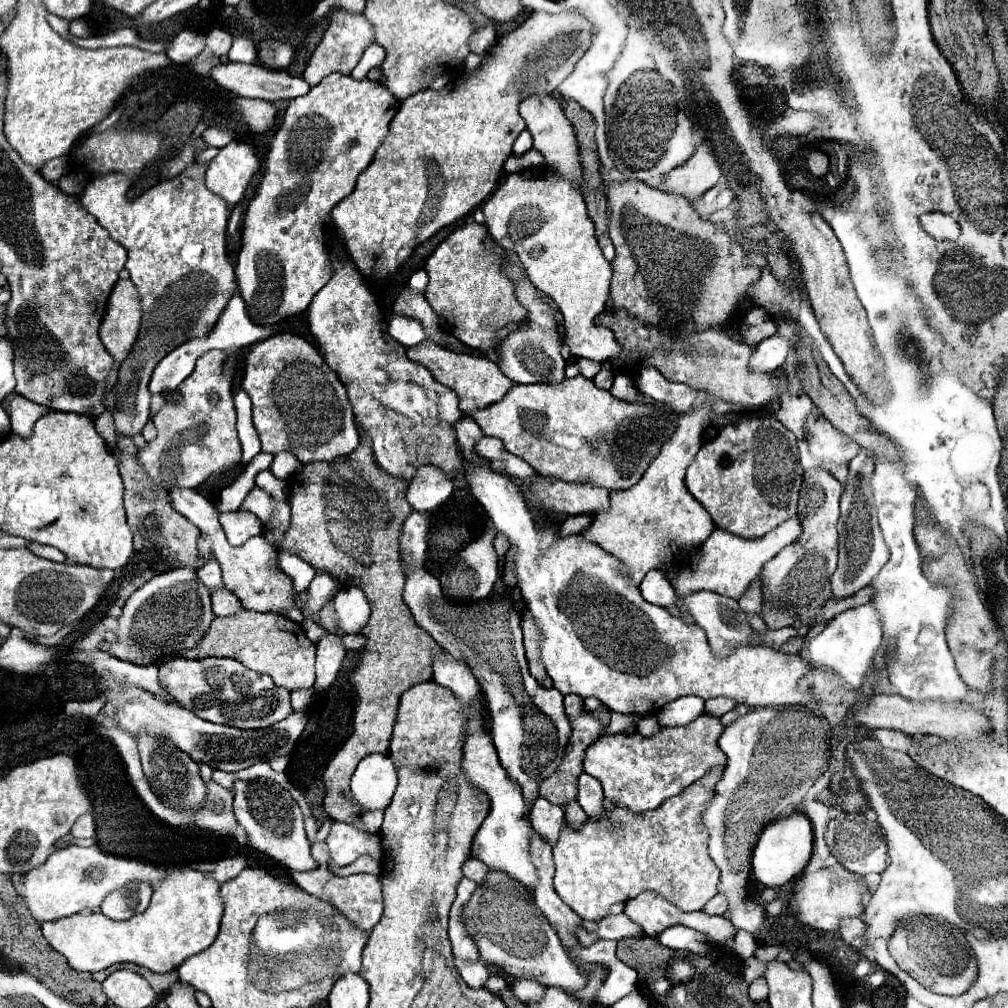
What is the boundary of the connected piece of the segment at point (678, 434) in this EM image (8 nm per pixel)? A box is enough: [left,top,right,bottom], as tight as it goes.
[580,400,714,586]

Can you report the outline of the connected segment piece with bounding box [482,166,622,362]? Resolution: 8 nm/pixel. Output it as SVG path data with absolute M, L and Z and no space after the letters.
M548 166L526 168L522 172L510 174L506 182L482 204L482 210L486 216L488 234L494 238L494 242L504 250L514 252L528 280L558 304L564 316L564 344L570 348L570 354L594 362L606 362L616 358L622 352L622 348L620 344L616 344L614 334L606 328L594 326L594 318L606 308L608 302L612 268L602 256L602 250L596 242L594 224L586 214L584 198L578 186L572 186L570 180L556 176L556 172Z

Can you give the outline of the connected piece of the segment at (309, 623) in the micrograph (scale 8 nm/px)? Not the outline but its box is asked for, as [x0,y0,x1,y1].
[302,619,323,644]

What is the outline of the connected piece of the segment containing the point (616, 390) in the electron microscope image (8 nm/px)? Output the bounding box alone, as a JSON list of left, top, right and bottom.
[610,374,638,402]

